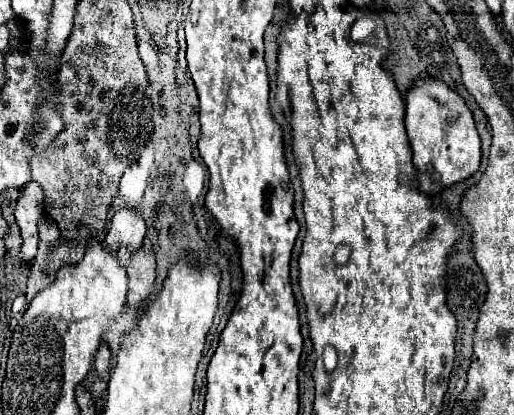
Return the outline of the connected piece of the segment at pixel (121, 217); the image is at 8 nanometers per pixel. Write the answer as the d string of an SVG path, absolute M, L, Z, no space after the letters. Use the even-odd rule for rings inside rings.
M119 209L105 237L105 245L111 253L117 253L121 245L125 245L133 253L141 247L143 237L145 237L143 217L131 209Z

